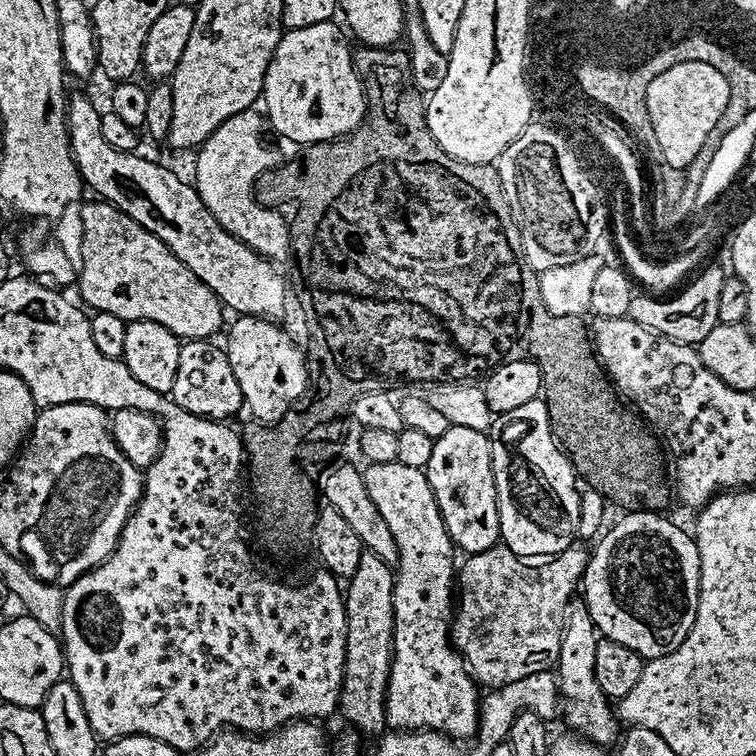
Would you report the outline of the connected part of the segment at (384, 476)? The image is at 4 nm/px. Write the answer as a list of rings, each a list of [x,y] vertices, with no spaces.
[[[391,460],[385,464],[368,464],[363,474],[368,496],[390,526],[398,557],[392,586],[392,665],[388,670],[388,693],[384,696],[387,727],[392,730],[431,730],[457,742],[467,741],[464,740],[467,736],[477,735],[482,696],[476,693],[478,684],[464,657],[454,647],[449,633],[448,636],[444,633],[444,607],[454,600],[454,545],[442,522],[427,471]]]

